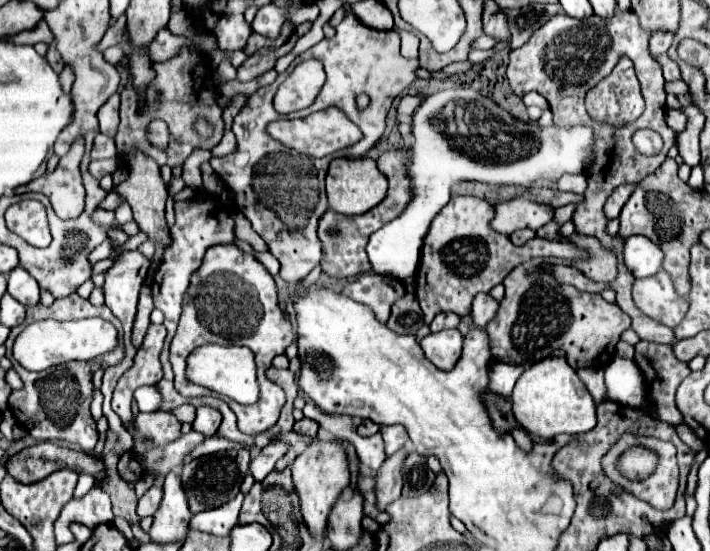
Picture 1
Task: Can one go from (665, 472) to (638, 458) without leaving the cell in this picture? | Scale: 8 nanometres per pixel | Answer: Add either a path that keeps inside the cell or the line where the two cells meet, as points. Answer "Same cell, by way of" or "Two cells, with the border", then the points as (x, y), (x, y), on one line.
Two cells, with the border (637, 480), (649, 478), (654, 473), (659, 462), (657, 452), (648, 447), (634, 446), (622, 452), (619, 458)

